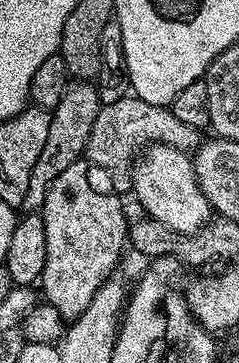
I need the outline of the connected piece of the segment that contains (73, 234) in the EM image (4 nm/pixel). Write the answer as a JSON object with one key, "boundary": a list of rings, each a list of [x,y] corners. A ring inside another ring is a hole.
{"boundary":[[[81,159],[73,163],[73,167],[61,171],[61,175],[53,179],[53,187],[49,187],[49,195],[45,195],[41,210],[45,223],[45,271],[41,278],[41,297],[46,304],[55,307],[64,319],[79,317],[89,303],[93,303],[93,295],[97,295],[101,283],[105,283],[116,272],[115,264],[129,237],[129,217],[123,214],[123,205],[119,202],[122,200],[114,192],[102,193],[95,189],[94,183],[87,178],[87,169],[88,162]]]}

